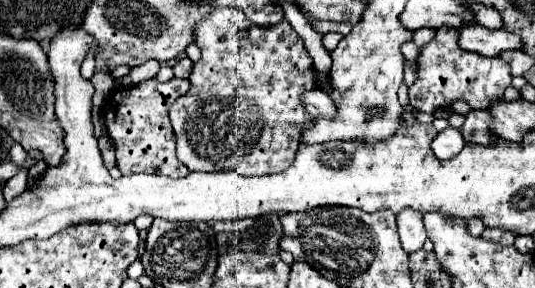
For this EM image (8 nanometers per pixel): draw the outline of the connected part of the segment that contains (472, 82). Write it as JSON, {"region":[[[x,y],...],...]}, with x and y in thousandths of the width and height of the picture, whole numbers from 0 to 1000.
{"region":[[[822,94],[815,128],[785,177],[778,281],[763,309],[763,337],[766,365],[793,392],[811,392],[815,378],[830,378],[849,351],[871,351],[882,378],[912,378],[923,351],[942,337],[942,309],[953,295],[953,274],[953,226],[946,226],[946,212],[860,170],[856,101]]]}

